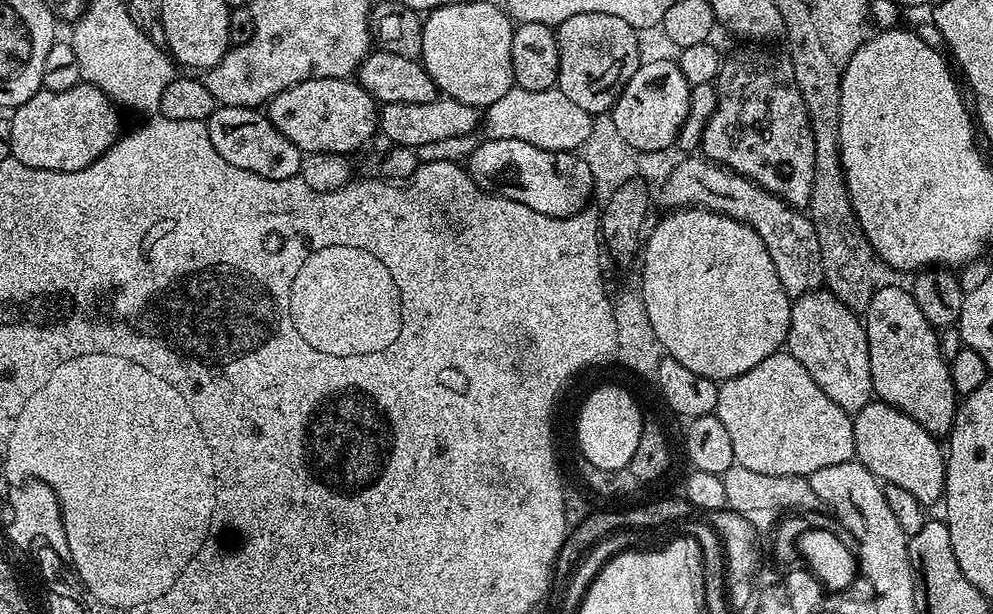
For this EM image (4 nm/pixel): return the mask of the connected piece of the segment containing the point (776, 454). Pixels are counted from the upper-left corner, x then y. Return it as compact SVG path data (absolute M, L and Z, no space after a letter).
M787 350L770 354L770 358L762 358L754 370L746 370L746 374L723 381L718 390L718 406L714 414L730 433L736 463L758 474L808 477L814 474L814 470L856 460L852 416L828 397L822 386L810 378L806 366L802 366L802 362L798 362L798 358L794 358Z

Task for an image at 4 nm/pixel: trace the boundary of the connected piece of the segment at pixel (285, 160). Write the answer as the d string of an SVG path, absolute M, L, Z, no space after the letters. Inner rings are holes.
M217 107L206 121L210 142L214 142L214 150L230 162L230 166L238 166L242 170L250 170L254 174L262 174L262 178L290 178L302 172L302 153L286 134L282 134L268 121L263 111L254 108Z

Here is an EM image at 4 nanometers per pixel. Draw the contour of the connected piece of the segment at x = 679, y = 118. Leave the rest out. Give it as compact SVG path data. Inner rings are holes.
M645 59L634 78L626 82L622 94L612 107L610 117L615 129L622 134L624 141L639 151L667 152L675 145L682 124L686 122L686 110L690 110L692 85L686 82L679 63L672 60Z

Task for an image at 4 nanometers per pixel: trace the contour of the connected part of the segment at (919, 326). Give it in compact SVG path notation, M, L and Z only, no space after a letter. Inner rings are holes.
M877 287L862 319L868 339L873 393L885 404L892 404L899 412L917 420L930 435L947 437L956 418L958 397L948 362L939 352L937 329L926 322L926 314L918 310L916 297L907 287Z

